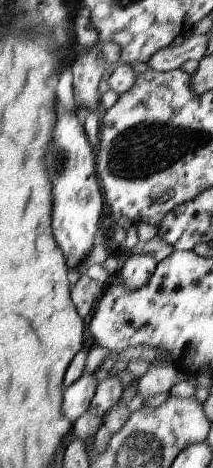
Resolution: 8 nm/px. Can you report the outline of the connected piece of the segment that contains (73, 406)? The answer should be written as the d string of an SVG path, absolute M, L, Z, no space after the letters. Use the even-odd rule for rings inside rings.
M85 372L72 386L68 387L68 399L64 399L64 411L69 417L77 419L91 407L99 382L95 375Z

